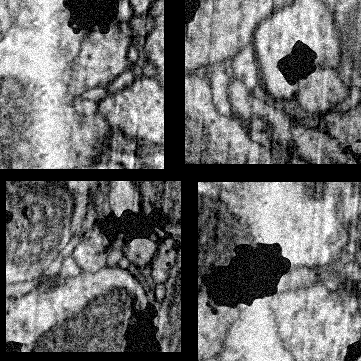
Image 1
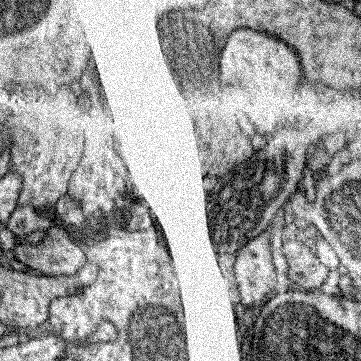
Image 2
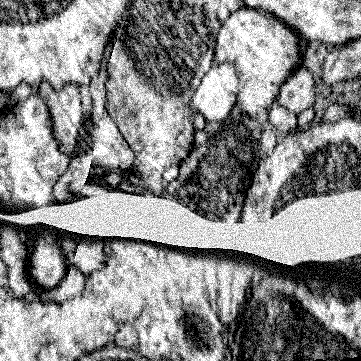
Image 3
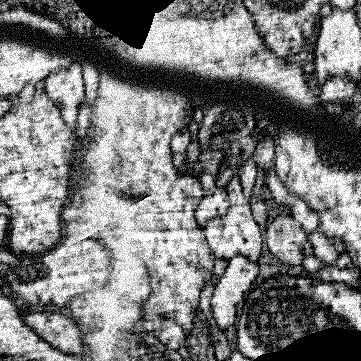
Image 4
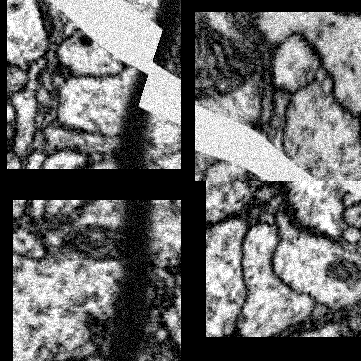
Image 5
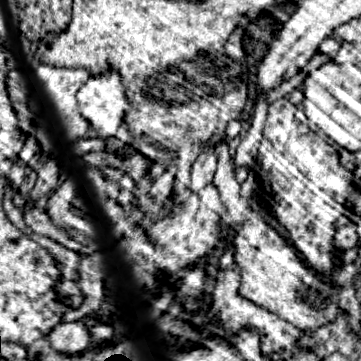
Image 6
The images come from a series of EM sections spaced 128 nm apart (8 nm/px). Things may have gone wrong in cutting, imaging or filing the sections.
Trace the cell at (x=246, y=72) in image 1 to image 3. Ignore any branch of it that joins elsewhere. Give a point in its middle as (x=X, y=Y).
(x=299, y=92)

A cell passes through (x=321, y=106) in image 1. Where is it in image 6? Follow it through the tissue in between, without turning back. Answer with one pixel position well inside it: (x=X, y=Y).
(x=102, y=99)

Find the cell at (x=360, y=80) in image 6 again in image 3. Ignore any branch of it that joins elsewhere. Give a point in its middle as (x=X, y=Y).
(x=73, y=45)

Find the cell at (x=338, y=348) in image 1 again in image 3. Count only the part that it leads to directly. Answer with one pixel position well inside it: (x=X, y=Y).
(x=20, y=164)

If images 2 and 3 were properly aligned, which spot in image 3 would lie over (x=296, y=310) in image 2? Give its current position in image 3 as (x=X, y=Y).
(x=279, y=292)

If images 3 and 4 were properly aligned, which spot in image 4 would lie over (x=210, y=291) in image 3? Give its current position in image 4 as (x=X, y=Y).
(x=220, y=269)

